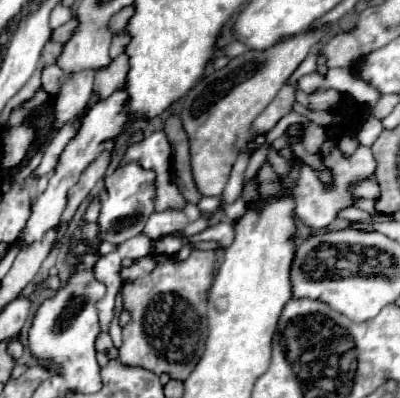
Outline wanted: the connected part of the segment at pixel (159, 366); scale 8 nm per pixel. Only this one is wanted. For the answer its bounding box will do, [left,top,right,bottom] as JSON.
[119,249,215,381]

